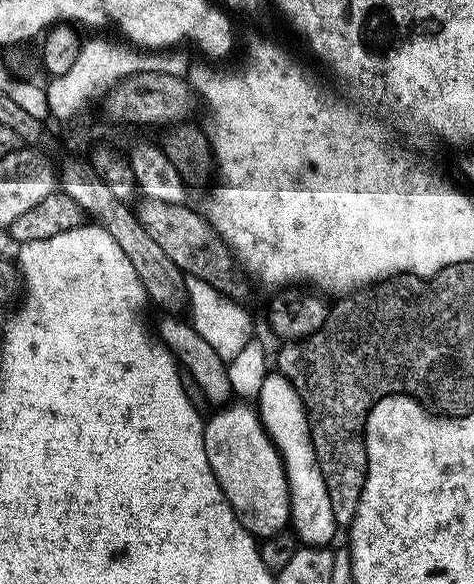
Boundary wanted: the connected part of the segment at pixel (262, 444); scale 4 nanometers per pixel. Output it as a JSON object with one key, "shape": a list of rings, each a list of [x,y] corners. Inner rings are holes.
{"shape":[[[234,403],[222,405],[211,419],[205,420],[202,432],[204,433],[204,449],[208,453],[208,465],[212,465],[212,473],[240,525],[249,535],[259,540],[272,537],[276,533],[287,530],[290,523],[290,483],[286,480],[286,465],[281,454],[262,423],[261,414],[253,406],[246,403]]]}

